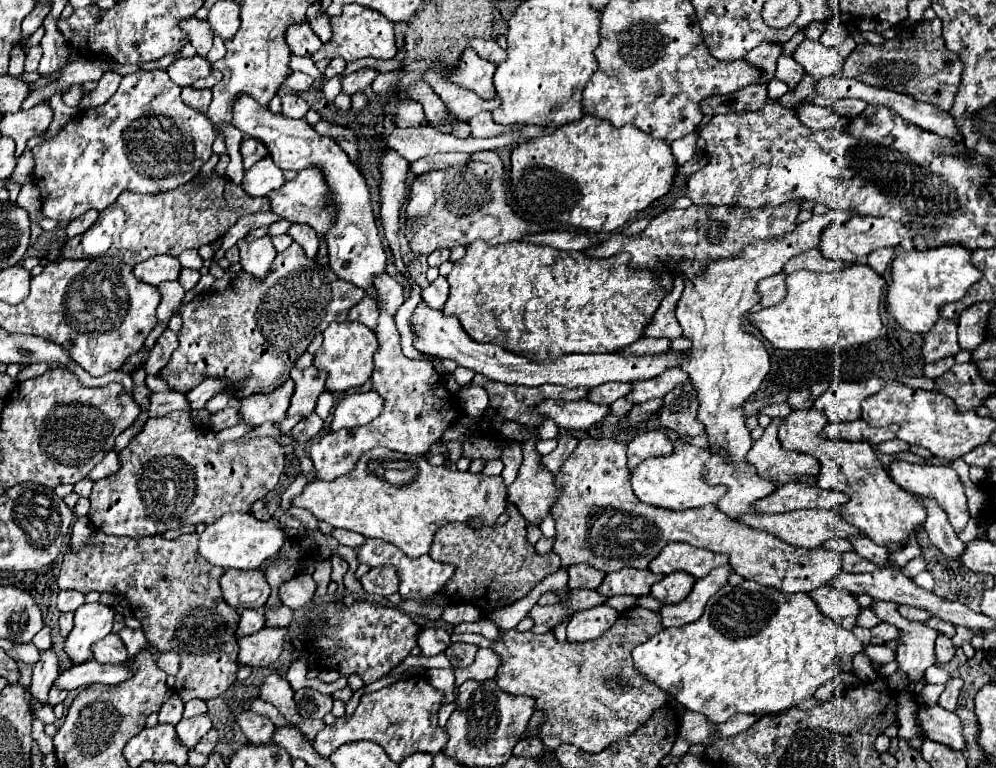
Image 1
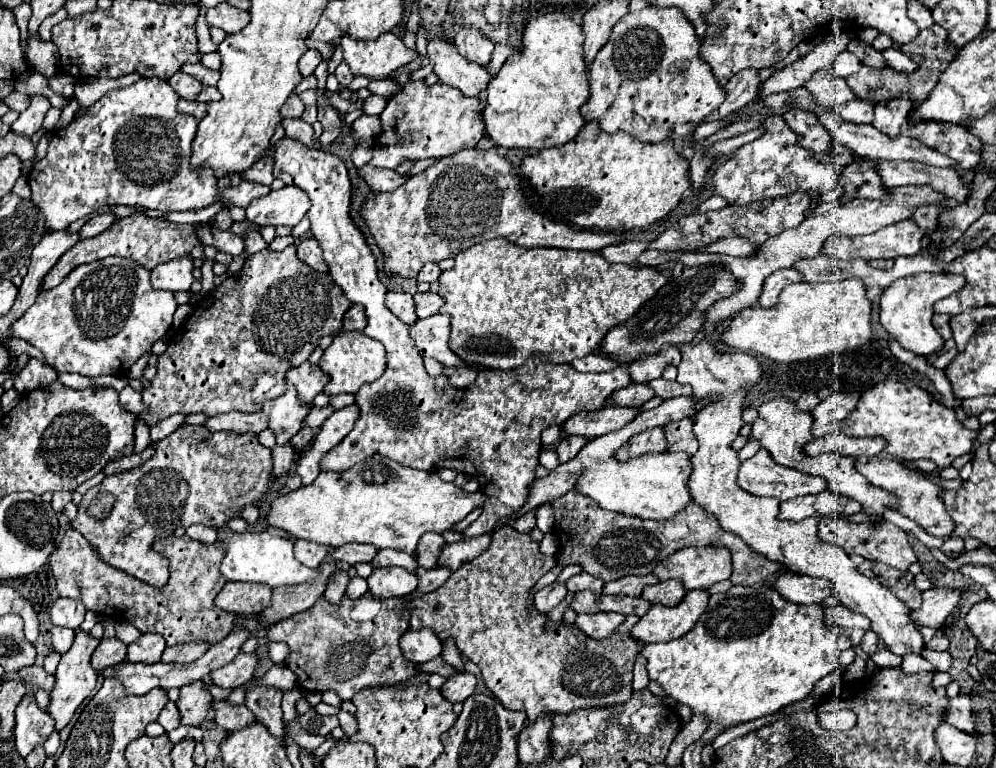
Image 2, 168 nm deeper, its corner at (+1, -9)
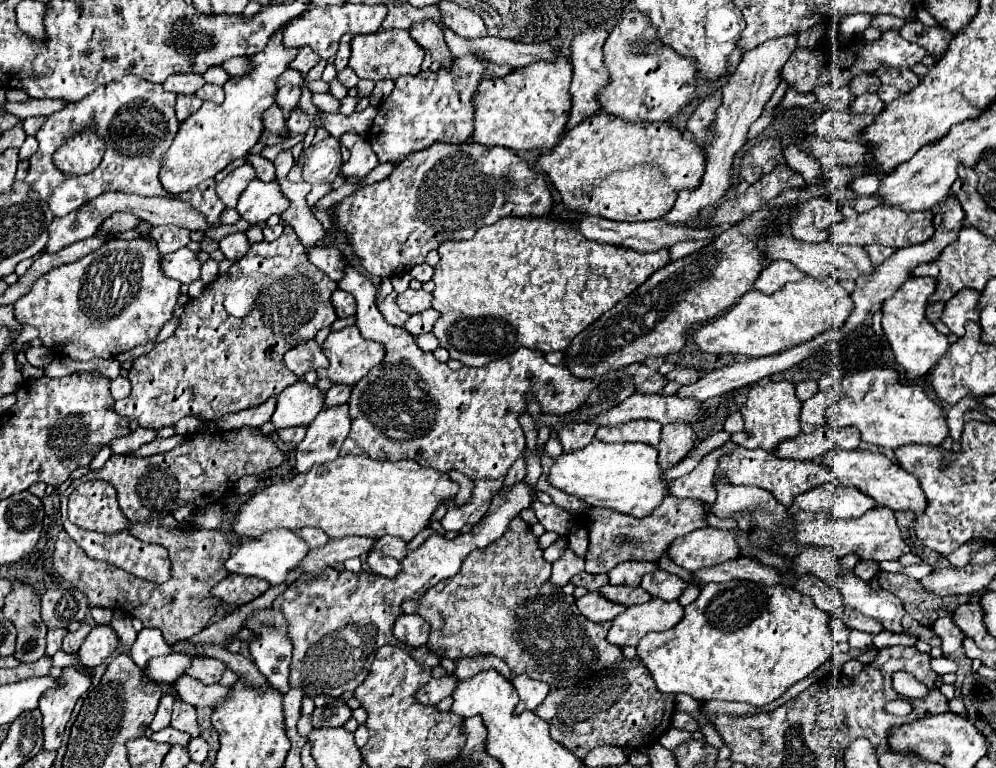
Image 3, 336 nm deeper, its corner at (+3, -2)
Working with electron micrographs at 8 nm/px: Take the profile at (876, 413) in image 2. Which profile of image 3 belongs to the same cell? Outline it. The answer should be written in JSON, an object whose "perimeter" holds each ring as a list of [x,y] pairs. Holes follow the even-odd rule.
{"perimeter":[[[873,368],[855,372],[841,382],[839,400],[827,408],[825,420],[831,428],[857,426],[861,438],[881,448],[899,448],[905,444],[929,444],[939,446],[949,436],[947,418],[939,412],[939,406],[917,384],[905,384],[893,368]]]}

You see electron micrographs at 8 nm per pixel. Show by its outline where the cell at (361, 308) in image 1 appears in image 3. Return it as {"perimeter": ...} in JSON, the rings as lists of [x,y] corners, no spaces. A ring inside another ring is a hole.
{"perimeter":[[[335,290],[333,296],[333,306],[335,306],[335,312],[339,318],[349,318],[349,316],[355,316],[355,310],[357,310],[357,304],[355,304],[355,298],[349,294],[349,292],[343,292],[343,290]]]}

